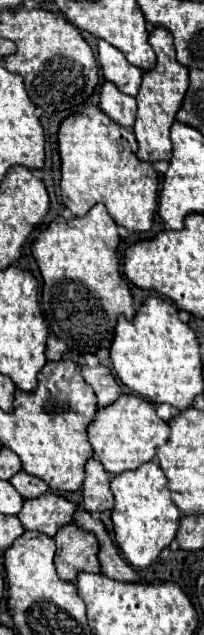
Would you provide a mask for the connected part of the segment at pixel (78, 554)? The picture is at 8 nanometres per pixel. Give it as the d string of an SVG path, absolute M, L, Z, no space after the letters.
M64 525L58 535L54 537L56 539L56 557L54 557L54 563L56 563L56 571L58 571L58 577L62 581L70 581L74 583L76 581L76 575L86 571L86 573L100 573L100 561L98 561L98 539L94 533L84 533L78 525Z

